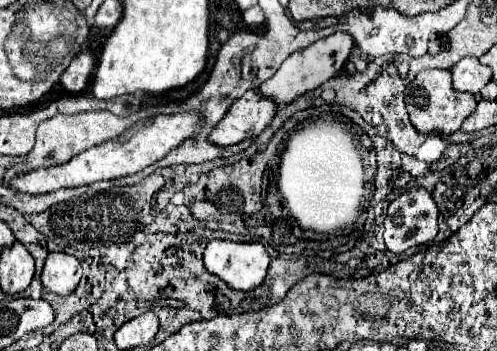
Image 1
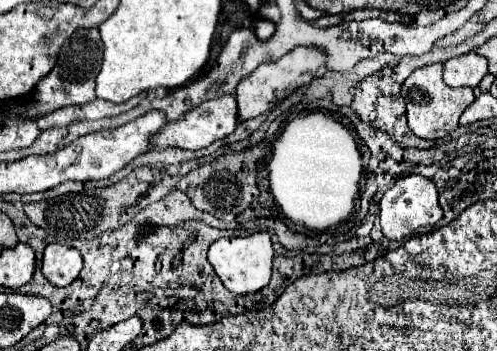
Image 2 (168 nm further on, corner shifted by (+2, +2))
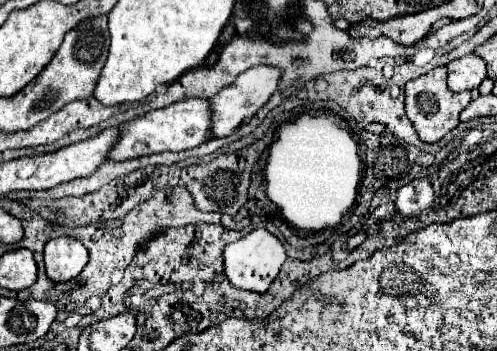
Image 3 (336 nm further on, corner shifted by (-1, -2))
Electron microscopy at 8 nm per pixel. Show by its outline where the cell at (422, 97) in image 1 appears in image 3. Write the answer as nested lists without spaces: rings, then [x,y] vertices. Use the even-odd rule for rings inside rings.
[[[436,67],[430,73],[418,77],[418,79],[410,79],[404,85],[404,107],[406,107],[406,115],[412,121],[414,129],[418,131],[420,139],[424,143],[436,143],[440,141],[448,131],[452,131],[460,119],[460,111],[470,103],[470,91],[460,91],[454,93],[446,87],[446,67]]]

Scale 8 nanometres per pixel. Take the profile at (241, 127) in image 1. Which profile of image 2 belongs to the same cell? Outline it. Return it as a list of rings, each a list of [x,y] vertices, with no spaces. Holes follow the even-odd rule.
[[[225,95],[213,101],[205,101],[203,105],[199,105],[197,109],[185,113],[179,121],[169,121],[169,125],[161,131],[161,135],[157,135],[157,139],[153,141],[153,147],[181,147],[181,149],[203,149],[209,147],[213,141],[223,139],[227,135],[231,135],[239,125],[239,111],[237,111],[237,99],[235,95]]]

